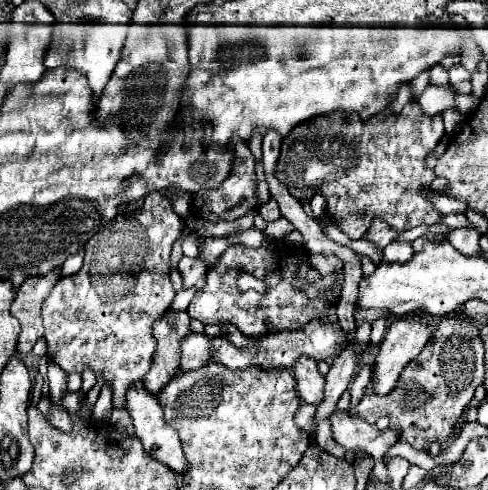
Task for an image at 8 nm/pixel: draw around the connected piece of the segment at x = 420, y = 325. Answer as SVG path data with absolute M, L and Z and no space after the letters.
M408 316L408 318L392 322L388 326L388 332L380 344L380 350L378 350L374 366L372 366L372 376L376 378L376 382L372 384L372 390L380 396L386 396L388 392L392 392L392 388L396 388L396 384L398 384L398 378L400 378L400 372L404 370L404 366L410 364L412 360L416 360L416 356L426 346L430 336L432 336L432 330L426 324L426 320L416 320L414 316Z

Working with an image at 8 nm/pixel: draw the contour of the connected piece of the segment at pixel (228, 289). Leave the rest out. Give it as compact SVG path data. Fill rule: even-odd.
M234 244L228 246L226 252L220 256L218 264L208 270L208 284L202 292L196 292L196 296L190 302L190 318L200 320L202 324L220 324L220 322L232 322L242 334L258 338L258 336L266 336L268 330L296 330L304 324L308 324L312 318L328 312L328 304L324 300L308 300L302 292L296 292L292 282L296 278L304 278L308 282L318 280L320 274L310 268L308 260L302 258L298 264L294 264L294 254L286 250L280 252L280 266L278 266L278 250L276 254L268 248L246 248L242 244ZM240 268L258 276L258 278L266 278L268 280L268 294L266 296L258 296L256 292L246 292L240 294L238 286L236 286L236 276L240 274Z

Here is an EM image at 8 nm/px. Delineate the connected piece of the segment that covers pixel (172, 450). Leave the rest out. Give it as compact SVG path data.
M138 380L136 384L132 384L132 388L128 388L126 392L126 410L132 418L132 424L134 424L134 430L136 430L136 438L144 444L144 450L160 460L162 464L166 464L172 472L184 472L186 470L186 458L184 458L184 452L182 452L182 446L180 446L180 440L176 436L176 430L164 422L164 410L160 406L160 402L156 400L156 396L152 396L144 384Z

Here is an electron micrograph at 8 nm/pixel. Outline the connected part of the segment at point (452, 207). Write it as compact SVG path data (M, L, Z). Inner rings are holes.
M426 192L426 198L440 210L440 214L452 214L452 212L460 212L460 214L466 214L468 212L468 206L462 204L460 200L456 198L446 198L442 194L434 194L434 192Z

